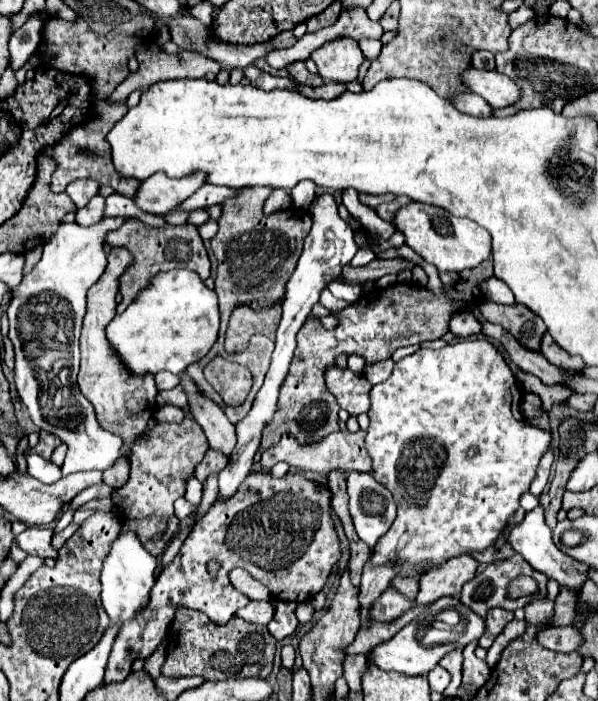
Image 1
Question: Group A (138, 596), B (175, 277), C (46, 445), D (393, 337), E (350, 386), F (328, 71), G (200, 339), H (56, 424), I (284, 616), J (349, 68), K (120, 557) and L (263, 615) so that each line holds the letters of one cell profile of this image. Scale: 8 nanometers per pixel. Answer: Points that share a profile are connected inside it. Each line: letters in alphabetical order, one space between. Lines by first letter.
A K
B G
C
D
E
F J
H
I
L

